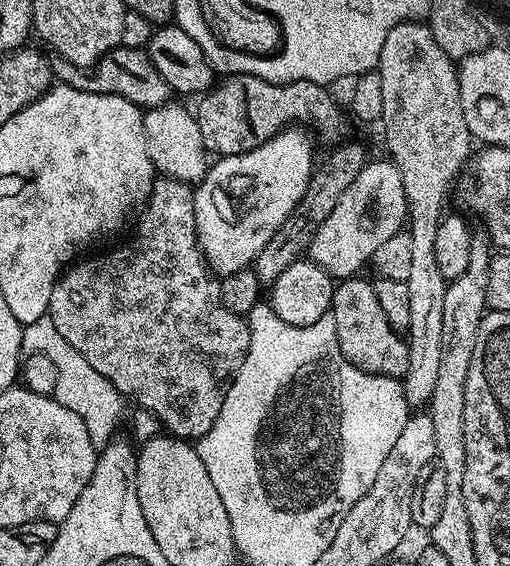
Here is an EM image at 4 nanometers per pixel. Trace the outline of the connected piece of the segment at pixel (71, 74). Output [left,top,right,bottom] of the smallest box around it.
[51,47,171,111]

